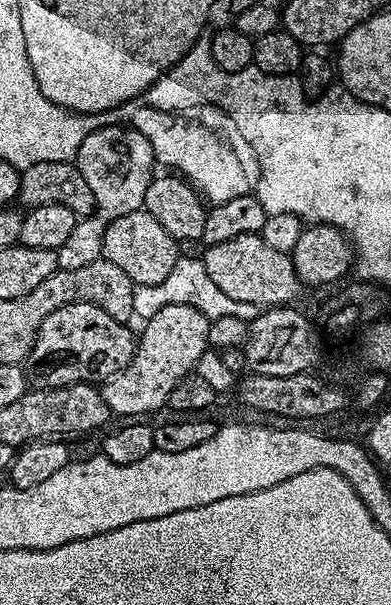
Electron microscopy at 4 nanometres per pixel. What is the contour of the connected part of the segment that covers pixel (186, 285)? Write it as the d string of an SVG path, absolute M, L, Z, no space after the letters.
M186 255L179 256L178 262L174 264L168 279L164 279L164 283L159 285L139 285L134 290L135 318L149 319L156 310L162 309L166 305L191 305L199 309L207 319L239 317L247 323L253 321L260 312L259 306L256 307L257 304L253 300L248 303L240 303L236 299L224 295L224 291L220 291L220 287L216 287L216 283L212 283L212 278L209 277L202 260L197 256L186 257Z

